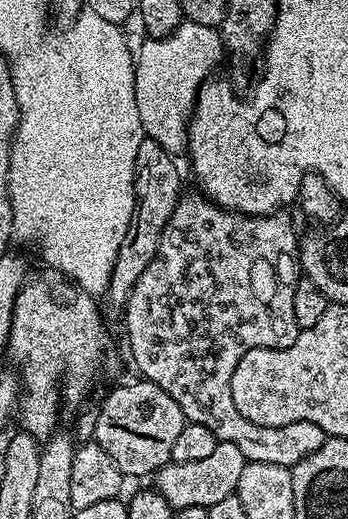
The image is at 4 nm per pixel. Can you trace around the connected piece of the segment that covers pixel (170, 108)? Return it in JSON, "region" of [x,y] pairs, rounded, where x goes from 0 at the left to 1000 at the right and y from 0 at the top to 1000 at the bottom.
{"region":[[[537,39],[520,40],[517,50],[489,66],[489,69],[466,73],[425,73],[414,77],[414,85],[402,96],[394,94],[388,110],[388,200],[397,202],[397,224],[408,233],[411,250],[417,260],[445,270],[448,276],[463,277],[477,285],[483,297],[497,301],[523,301],[537,295],[540,285],[540,239],[549,235],[552,212],[563,204],[566,181],[586,160],[612,145],[609,137],[647,110],[649,98],[644,94],[644,79],[632,67],[629,56],[615,50],[569,46],[566,42],[546,42]]]}

